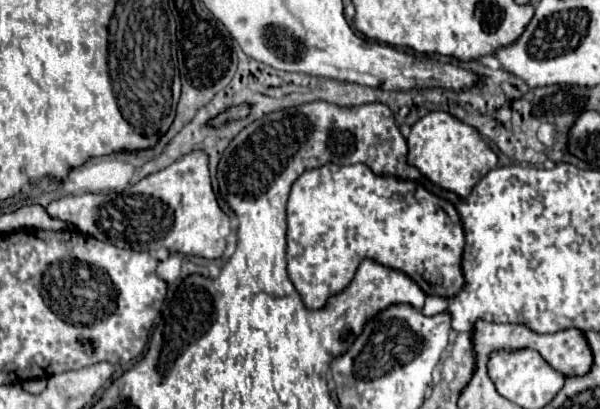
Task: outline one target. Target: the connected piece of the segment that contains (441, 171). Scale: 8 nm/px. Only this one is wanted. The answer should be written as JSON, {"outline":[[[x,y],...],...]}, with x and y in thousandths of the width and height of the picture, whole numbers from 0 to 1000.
{"outline":[[[715,274],[698,298],[685,308],[685,328],[678,337],[682,401],[695,406],[702,425],[708,425],[722,450],[762,469],[765,479],[778,484],[785,474],[785,460],[828,406],[828,377],[818,367],[818,357],[805,342],[805,333],[795,323],[795,313],[768,298],[765,289],[755,289],[745,274]]]}

